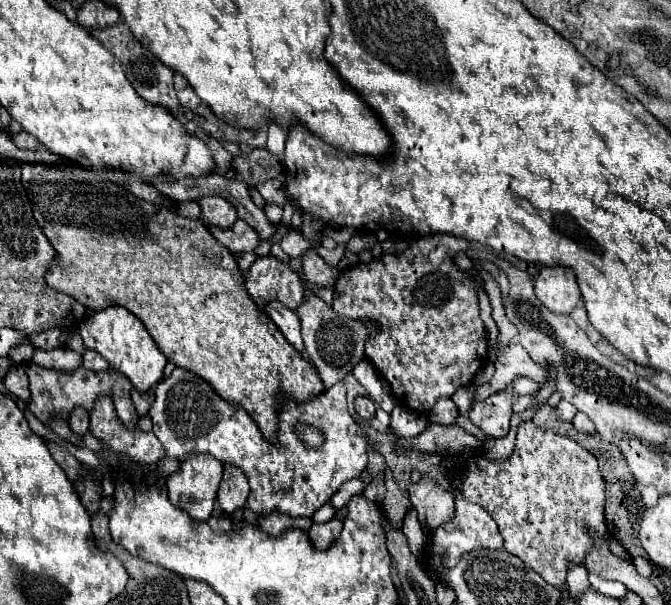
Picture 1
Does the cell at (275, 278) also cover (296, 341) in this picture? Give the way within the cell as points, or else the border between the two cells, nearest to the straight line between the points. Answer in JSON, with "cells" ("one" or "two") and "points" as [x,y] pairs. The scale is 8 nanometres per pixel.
{"cells":"two","points":[[263,311],[265,305],[271,301],[280,301],[284,306],[295,311]]}

